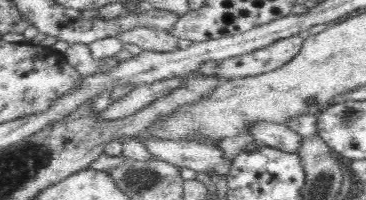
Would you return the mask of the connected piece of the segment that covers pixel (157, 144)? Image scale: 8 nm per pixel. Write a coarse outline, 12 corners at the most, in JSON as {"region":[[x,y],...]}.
{"region":[[195,140],[143,142],[158,160],[209,176],[227,176],[216,144]]}

